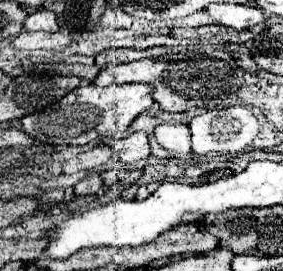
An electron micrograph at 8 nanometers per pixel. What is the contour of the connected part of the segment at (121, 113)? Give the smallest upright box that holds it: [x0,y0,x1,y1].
[20,83,152,145]

